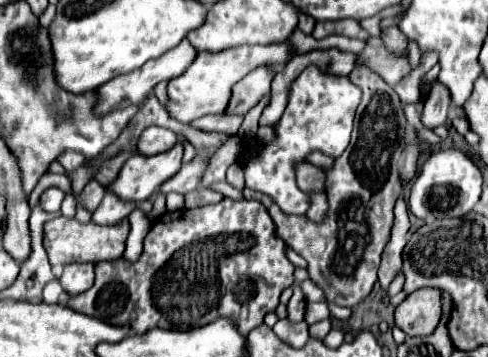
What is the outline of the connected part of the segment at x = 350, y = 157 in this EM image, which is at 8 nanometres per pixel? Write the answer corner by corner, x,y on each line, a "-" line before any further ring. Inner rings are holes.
355,67
349,75
349,79
361,87
363,99
357,107
355,113
355,127
351,135
351,143
345,149
341,157
335,159
335,167
327,171
327,199
329,199
329,215
323,223
311,223
307,217
299,215
285,215
271,197
263,193
255,193
251,189
245,189
243,195
245,199
255,199
265,205
269,211
277,237
281,237
293,251
297,251
305,261
307,261
307,271
309,279
323,289
325,297
341,307
353,307
361,299
365,299
375,281
377,281
377,271
381,265
381,253
389,241
389,231
393,225
393,205
397,197
401,195
401,183
399,183
399,165
403,161
403,149
407,145
405,131
407,131
407,119
403,113
403,105
397,97
397,93
369,67

